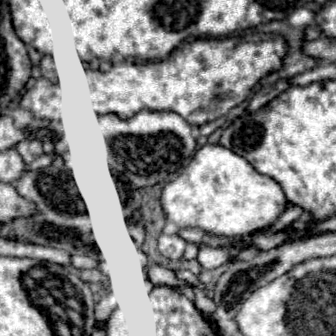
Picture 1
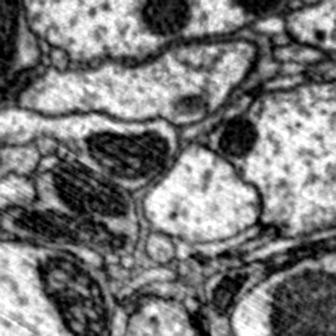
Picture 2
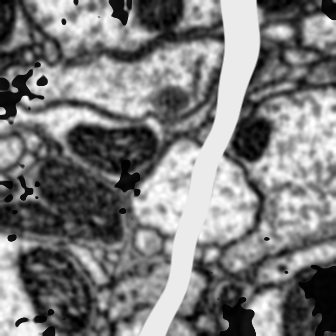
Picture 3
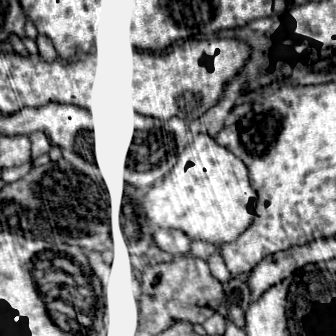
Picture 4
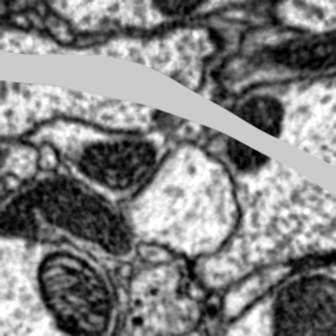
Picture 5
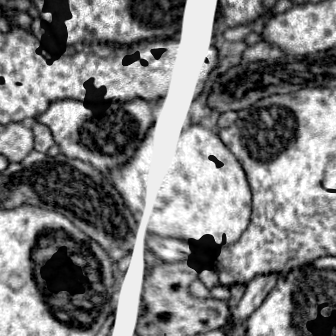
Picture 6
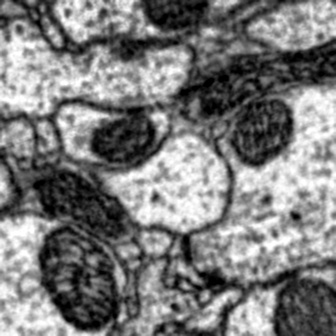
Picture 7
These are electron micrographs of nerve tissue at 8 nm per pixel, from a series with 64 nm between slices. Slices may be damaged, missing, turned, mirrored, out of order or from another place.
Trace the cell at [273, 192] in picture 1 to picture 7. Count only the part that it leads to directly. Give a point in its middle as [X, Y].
[182, 187]

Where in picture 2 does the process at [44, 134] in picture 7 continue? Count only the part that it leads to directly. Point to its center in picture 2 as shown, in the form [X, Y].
[46, 145]

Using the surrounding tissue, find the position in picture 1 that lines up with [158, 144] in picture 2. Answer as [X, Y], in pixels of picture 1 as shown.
[173, 139]

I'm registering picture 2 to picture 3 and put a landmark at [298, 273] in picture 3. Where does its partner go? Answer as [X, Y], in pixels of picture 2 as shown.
[286, 270]

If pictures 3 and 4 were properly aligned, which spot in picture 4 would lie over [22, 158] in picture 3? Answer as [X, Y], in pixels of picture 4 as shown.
[29, 163]

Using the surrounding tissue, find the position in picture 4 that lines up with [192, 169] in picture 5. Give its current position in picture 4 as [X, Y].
[207, 157]

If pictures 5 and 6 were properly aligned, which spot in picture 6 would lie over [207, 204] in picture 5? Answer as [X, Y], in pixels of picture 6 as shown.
[225, 198]

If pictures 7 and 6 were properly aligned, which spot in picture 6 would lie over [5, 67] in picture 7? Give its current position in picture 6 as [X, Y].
[0, 68]

